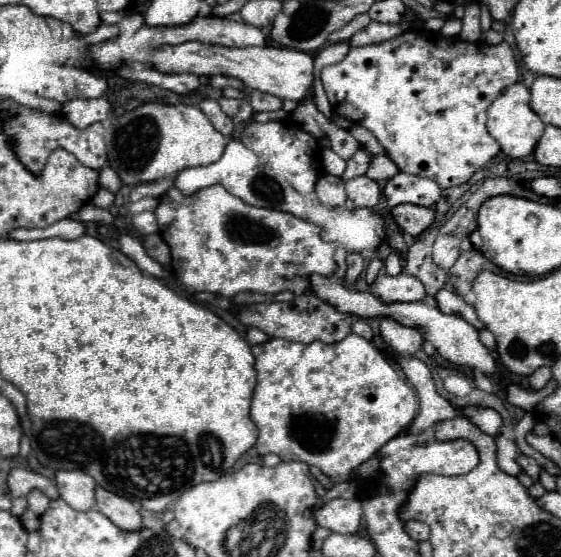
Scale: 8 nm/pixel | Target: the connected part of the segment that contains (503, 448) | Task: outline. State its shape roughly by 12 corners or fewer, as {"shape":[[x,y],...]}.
{"shape":[[504,435],[496,437],[498,465],[508,475],[520,475],[518,447]]}

